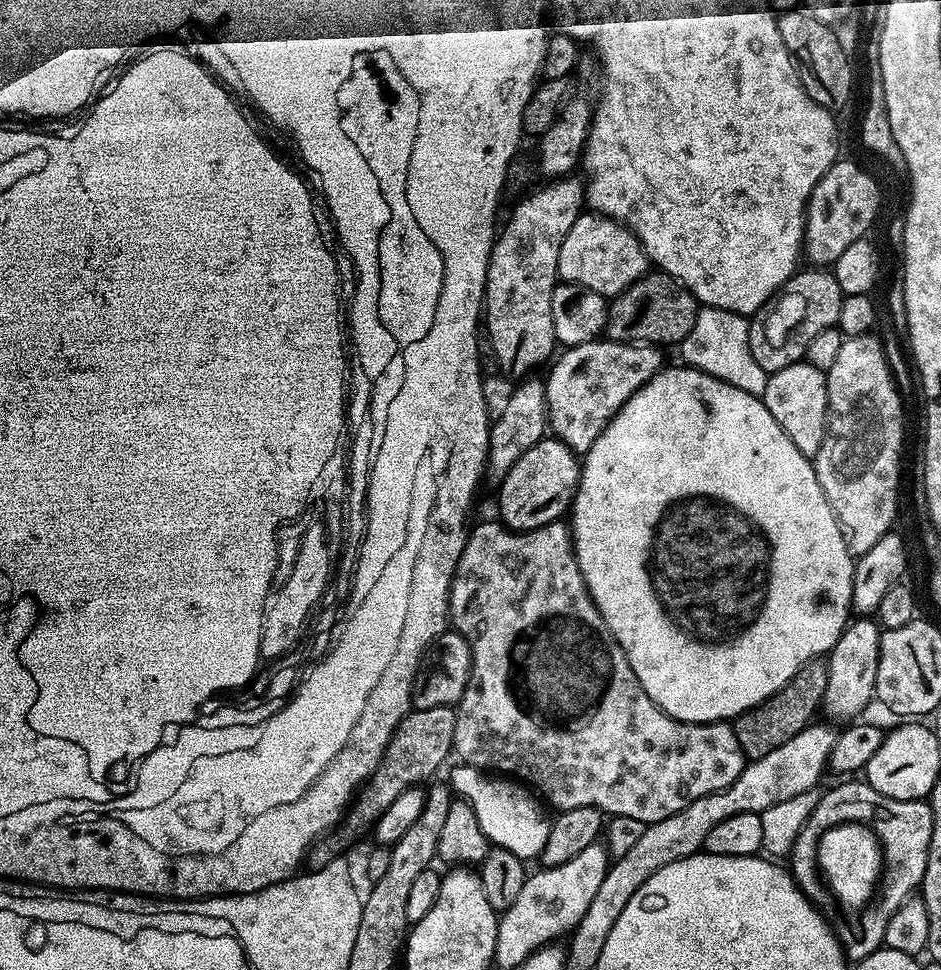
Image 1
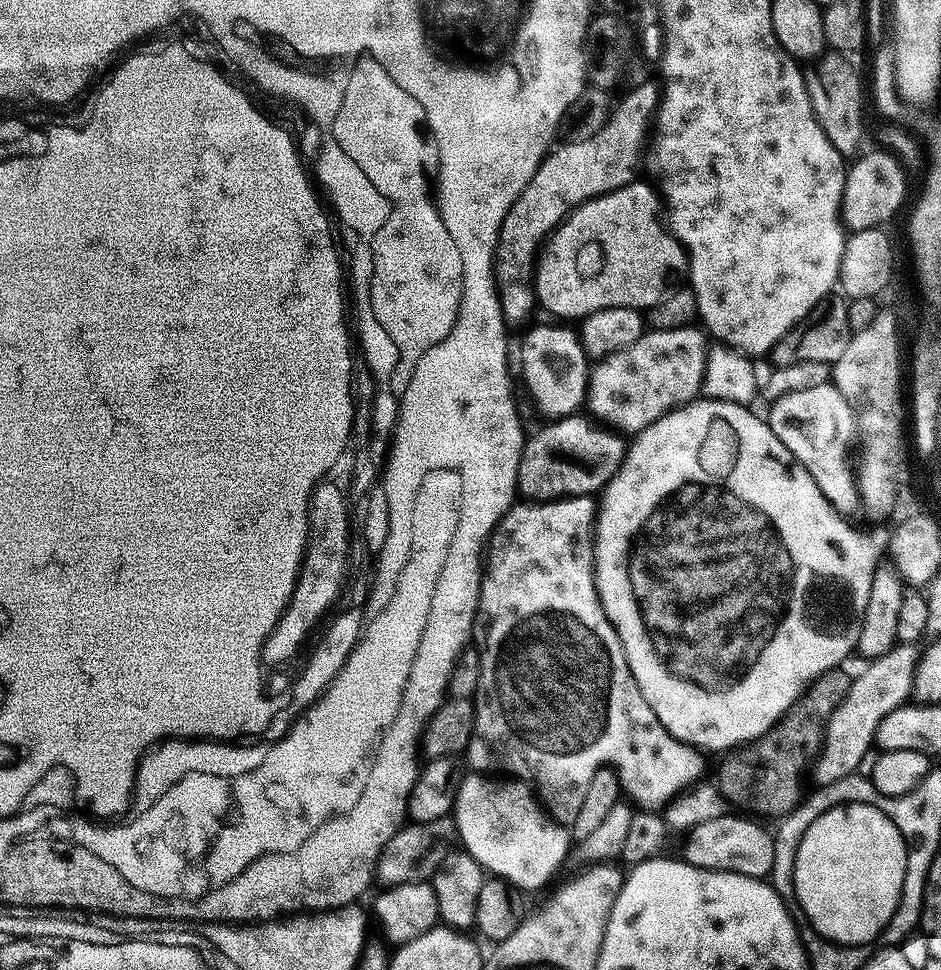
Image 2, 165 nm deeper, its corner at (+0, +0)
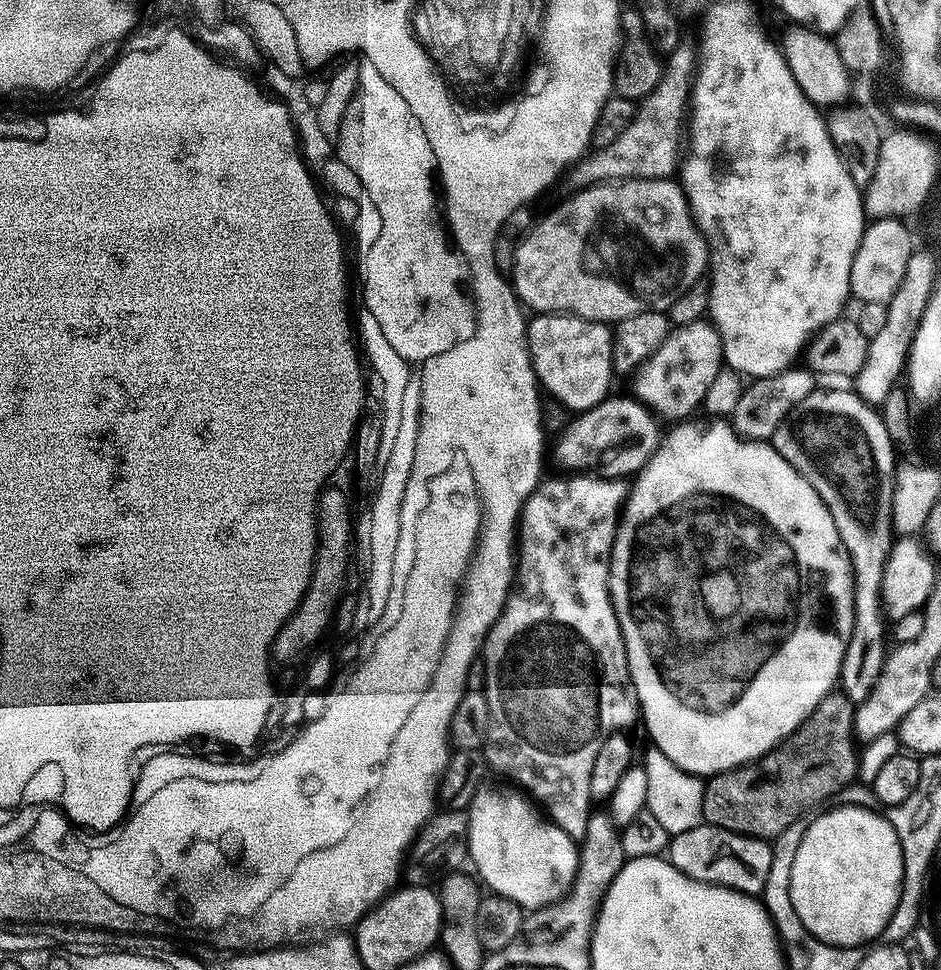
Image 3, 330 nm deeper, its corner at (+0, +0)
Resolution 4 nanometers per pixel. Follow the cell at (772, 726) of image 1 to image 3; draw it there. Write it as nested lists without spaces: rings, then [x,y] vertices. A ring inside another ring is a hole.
[[[833,690],[794,730],[790,735],[769,750],[766,755],[751,764],[741,764],[729,772],[720,772],[717,776],[707,777],[702,798],[703,823],[713,824],[722,830],[737,832],[742,836],[756,836],[759,840],[771,841],[791,826],[801,816],[819,809],[825,801],[829,801],[837,792],[849,787],[860,768],[860,760],[856,757],[858,737],[854,731],[856,718],[852,701],[844,697],[844,693]]]

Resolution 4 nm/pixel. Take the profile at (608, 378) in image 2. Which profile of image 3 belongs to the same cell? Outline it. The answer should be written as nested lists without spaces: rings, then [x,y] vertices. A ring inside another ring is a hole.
[[[707,319],[695,320],[689,324],[677,324],[667,333],[665,340],[650,357],[644,361],[634,373],[636,380],[635,399],[639,400],[649,412],[657,417],[672,420],[671,422],[684,422],[695,408],[699,409],[706,398],[706,390],[710,390],[710,382],[718,378],[724,364],[724,347],[715,324]]]

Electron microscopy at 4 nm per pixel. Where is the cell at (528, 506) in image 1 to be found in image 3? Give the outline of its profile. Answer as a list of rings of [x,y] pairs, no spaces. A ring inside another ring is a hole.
[[[609,395],[598,406],[590,410],[573,415],[567,427],[560,433],[560,441],[556,444],[556,460],[564,468],[572,468],[573,473],[588,474],[593,470],[595,475],[609,478],[632,478],[641,468],[646,466],[646,462],[656,453],[656,448],[660,445],[662,431],[656,423],[657,417],[649,412],[639,400],[628,396]]]

